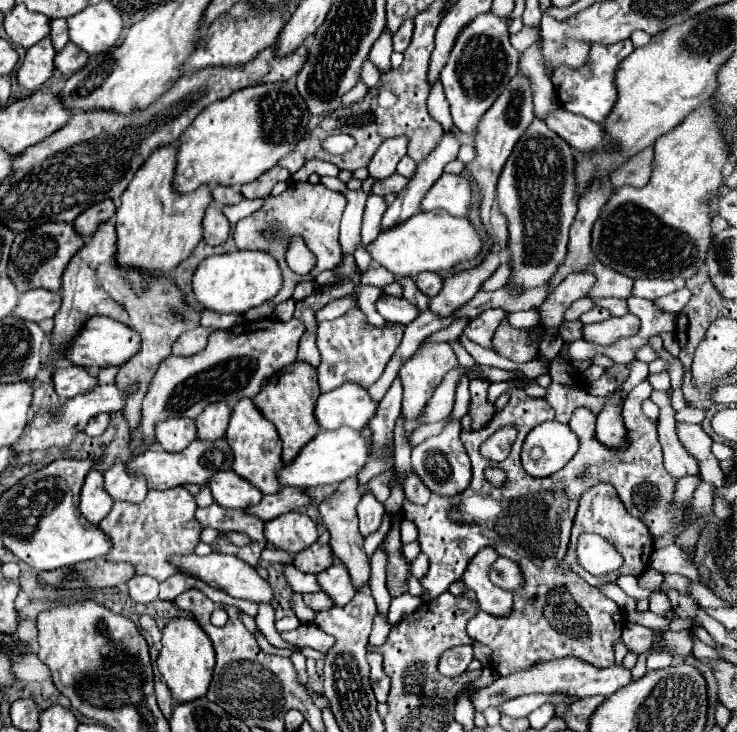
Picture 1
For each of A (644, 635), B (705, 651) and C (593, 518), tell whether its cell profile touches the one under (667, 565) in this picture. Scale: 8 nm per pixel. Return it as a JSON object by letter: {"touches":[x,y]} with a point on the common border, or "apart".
{"A":"apart","B":"apart","C":{"touches":[650,557]}}

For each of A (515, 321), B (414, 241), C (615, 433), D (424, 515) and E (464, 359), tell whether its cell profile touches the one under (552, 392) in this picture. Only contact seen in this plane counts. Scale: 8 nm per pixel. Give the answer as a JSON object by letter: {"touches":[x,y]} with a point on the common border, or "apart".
{"A":"apart","B":"apart","C":{"touches":[604,406]},"D":{"touches":[582,407]},"E":"apart"}

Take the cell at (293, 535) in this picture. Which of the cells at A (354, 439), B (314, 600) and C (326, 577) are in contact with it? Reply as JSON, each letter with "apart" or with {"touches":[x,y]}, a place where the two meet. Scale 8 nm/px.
{"A":"apart","B":"apart","C":"apart"}

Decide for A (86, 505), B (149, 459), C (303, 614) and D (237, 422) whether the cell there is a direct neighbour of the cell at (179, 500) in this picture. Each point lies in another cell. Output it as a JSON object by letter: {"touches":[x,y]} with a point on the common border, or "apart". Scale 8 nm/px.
{"A":{"touches":[106,514]},"B":{"touches":[166,488]},"C":"apart","D":"apart"}

